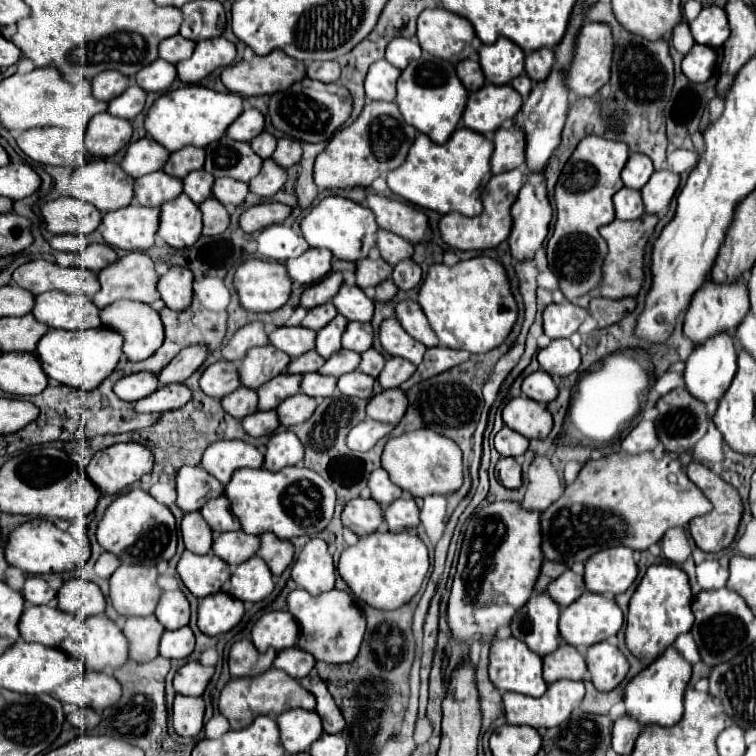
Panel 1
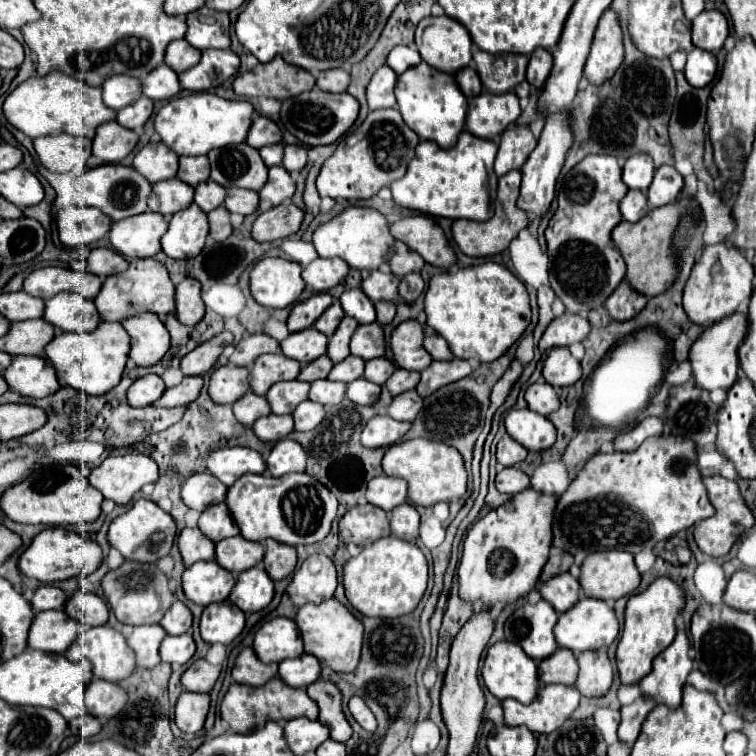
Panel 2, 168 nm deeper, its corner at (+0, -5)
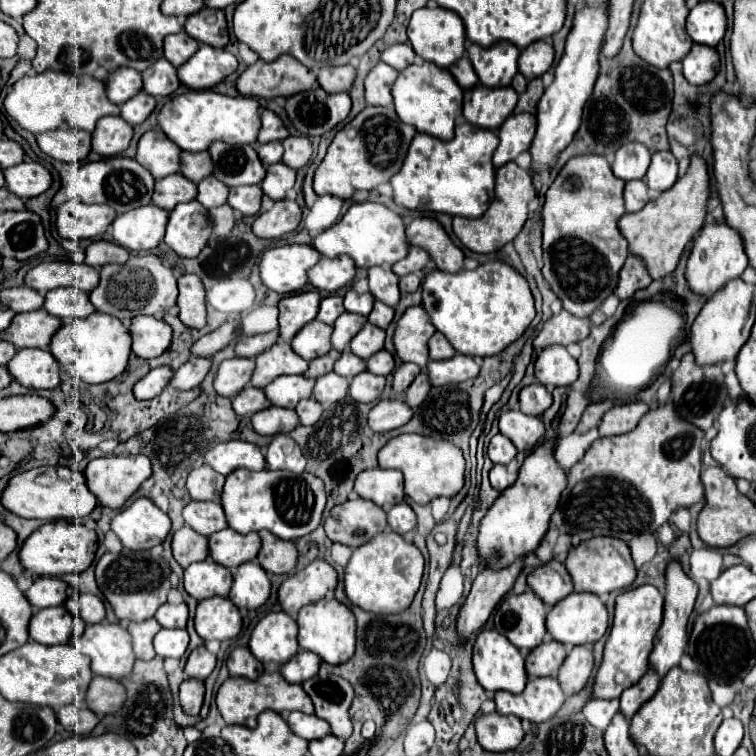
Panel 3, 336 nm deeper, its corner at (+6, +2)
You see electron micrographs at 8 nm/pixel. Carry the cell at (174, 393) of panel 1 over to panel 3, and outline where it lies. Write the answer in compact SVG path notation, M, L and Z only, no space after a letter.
M191 356L173 376L171 386L179 390L191 390L203 382L207 372L211 370L211 358L201 358L201 356Z

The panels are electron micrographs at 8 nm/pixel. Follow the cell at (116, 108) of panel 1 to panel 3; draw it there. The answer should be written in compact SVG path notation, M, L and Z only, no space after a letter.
M139 92L125 104L121 104L121 118L127 120L131 126L137 126L149 118L149 114L155 110L155 98L147 92Z

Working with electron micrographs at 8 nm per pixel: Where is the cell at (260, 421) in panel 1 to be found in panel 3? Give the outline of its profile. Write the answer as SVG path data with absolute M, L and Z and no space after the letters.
M265 408L251 416L253 428L261 436L275 436L275 434L289 434L293 428L299 426L299 416L295 410L289 408Z

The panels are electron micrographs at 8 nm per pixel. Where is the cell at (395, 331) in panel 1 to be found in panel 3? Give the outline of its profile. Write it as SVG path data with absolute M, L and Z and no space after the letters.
M423 306L407 308L401 320L397 322L393 336L397 356L403 362L415 362L423 370L429 360L427 342L433 334L435 334L435 326L431 324L427 310Z

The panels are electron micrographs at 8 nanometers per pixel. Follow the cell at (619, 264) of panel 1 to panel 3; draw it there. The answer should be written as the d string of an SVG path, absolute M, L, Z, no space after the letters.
M691 156L691 164L687 172L659 198L647 202L647 206L635 214L625 214L619 220L619 230L629 242L629 252L637 254L645 260L649 274L653 280L659 280L667 274L671 274L697 232L705 224L707 216L707 202L709 202L709 170L701 156Z

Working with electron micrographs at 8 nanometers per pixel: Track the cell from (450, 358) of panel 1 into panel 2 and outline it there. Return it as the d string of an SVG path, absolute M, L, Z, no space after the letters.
M451 359L451 361L433 361L427 369L421 371L421 381L415 387L415 391L421 397L431 395L433 391L437 391L443 385L453 383L455 379L463 379L465 375L469 375L473 369L465 359Z

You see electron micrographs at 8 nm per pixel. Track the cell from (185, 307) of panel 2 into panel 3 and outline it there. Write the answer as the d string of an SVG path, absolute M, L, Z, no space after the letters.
M183 274L179 278L179 320L189 328L203 328L207 324L205 288L199 276Z

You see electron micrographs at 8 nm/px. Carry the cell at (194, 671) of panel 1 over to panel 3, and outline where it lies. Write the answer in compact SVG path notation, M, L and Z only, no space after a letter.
M199 646L189 654L187 664L185 664L185 672L191 678L205 680L213 672L215 664L217 664L217 658L205 646Z

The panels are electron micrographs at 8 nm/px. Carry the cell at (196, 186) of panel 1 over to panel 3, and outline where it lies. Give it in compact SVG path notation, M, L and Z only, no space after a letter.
M207 176L205 180L199 182L199 194L197 200L209 210L215 206L223 206L227 202L229 196L229 186L225 186L223 182L219 182L215 176Z

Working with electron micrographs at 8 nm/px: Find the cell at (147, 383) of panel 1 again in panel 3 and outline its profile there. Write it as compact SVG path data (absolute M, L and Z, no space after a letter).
M169 366L153 368L145 378L141 378L135 384L135 398L137 400L149 400L149 398L159 396L171 378L173 378L173 370Z

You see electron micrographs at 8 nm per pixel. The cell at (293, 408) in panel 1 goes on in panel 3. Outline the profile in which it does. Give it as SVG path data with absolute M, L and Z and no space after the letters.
M309 398L309 400L301 400L301 402L297 404L295 410L297 410L297 414L299 414L303 426L311 426L311 424L315 424L315 422L321 418L321 412L323 412L321 404L319 404L317 400L313 400L313 398Z

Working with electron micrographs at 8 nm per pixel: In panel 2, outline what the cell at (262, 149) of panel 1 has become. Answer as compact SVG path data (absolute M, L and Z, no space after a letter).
M265 145L259 149L259 153L261 153L261 159L265 161L267 167L281 165L281 159L283 159L283 147L281 145Z

